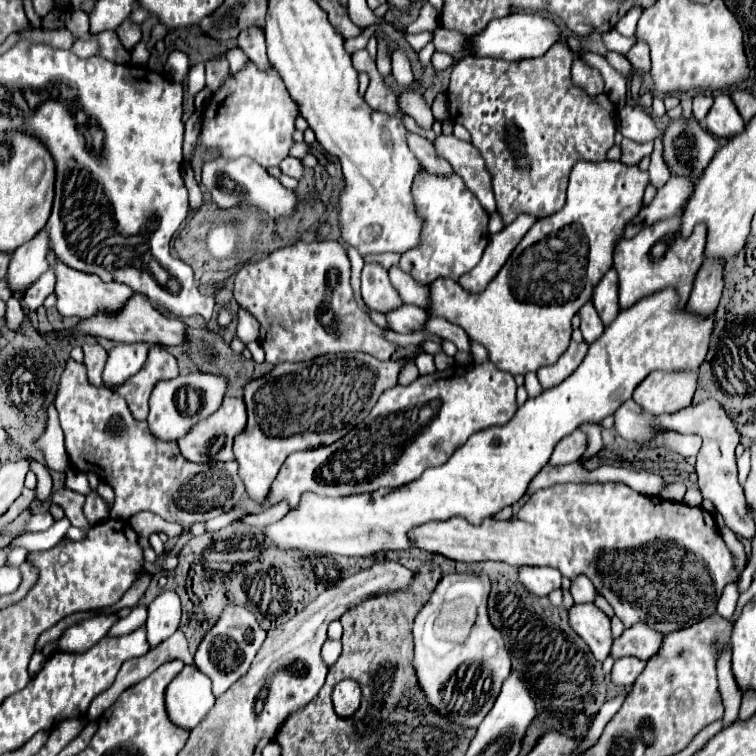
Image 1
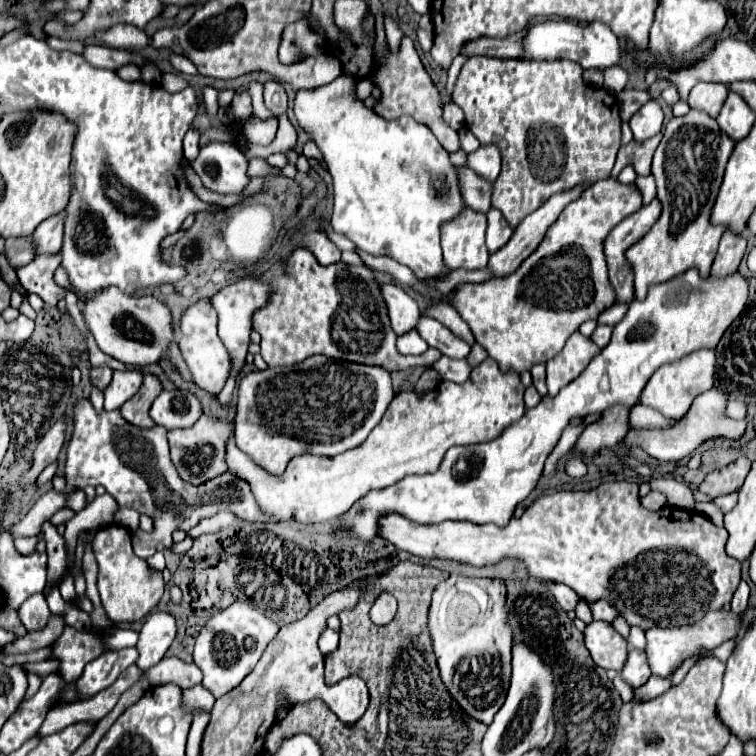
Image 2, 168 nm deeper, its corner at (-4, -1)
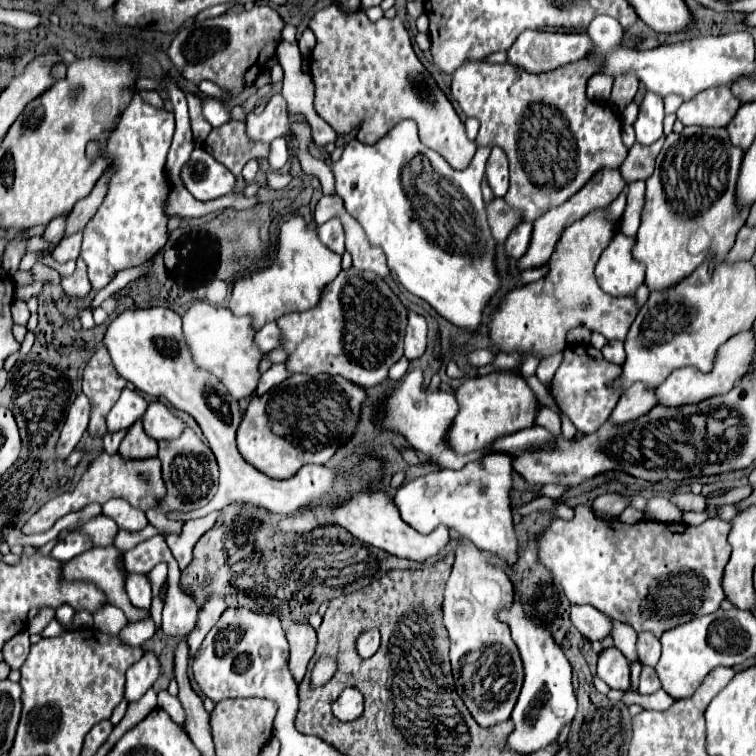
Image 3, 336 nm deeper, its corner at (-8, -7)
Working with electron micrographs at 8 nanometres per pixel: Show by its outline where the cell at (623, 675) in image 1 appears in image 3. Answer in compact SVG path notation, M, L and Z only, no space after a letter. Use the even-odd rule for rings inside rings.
M644 665L642 673L640 673L640 685L638 685L638 693L654 693L660 689L660 679L654 671L654 667Z

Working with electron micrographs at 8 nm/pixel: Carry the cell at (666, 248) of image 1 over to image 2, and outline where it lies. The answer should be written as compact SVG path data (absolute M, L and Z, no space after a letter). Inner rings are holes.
M688 111L684 117L674 117L666 125L664 137L662 137L662 141L654 153L654 161L652 161L652 175L656 179L656 199L662 203L662 213L660 213L658 221L654 223L654 227L626 251L626 259L632 265L634 275L636 275L636 281L634 281L636 299L644 299L646 291L652 283L664 283L664 281L676 277L678 273L684 273L690 267L698 267L700 277L710 275L710 265L716 257L720 237L726 231L726 227L720 227L720 225L716 227L710 223L710 213L712 213L712 205L718 197L724 169L726 169L732 149L734 149L734 141L718 127L716 119L712 119L704 111Z

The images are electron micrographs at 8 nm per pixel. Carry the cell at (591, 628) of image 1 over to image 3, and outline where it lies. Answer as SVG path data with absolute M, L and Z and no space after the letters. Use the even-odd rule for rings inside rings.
M616 647L602 649L598 655L598 677L612 689L630 689L630 663L616 651Z

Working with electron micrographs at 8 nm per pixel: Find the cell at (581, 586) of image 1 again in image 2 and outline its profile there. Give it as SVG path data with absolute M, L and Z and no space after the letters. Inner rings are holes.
M596 601L596 603L592 603L590 609L592 609L594 619L598 619L598 621L612 623L618 617L618 611L612 605L608 605L608 601Z

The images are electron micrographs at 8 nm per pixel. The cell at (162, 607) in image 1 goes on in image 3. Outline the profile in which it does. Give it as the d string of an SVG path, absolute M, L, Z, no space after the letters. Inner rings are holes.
M146 651L138 663L134 663L126 671L126 691L124 697L128 701L140 699L148 687L154 685L154 681L160 675L160 659L154 651Z

